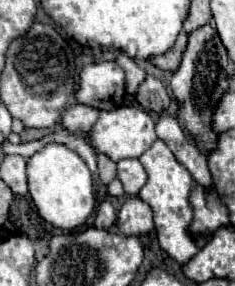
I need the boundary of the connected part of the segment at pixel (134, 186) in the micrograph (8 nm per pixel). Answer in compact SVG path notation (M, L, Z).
M119 160L117 178L121 180L127 196L137 196L137 192L143 188L143 184L147 180L147 174L139 160Z

